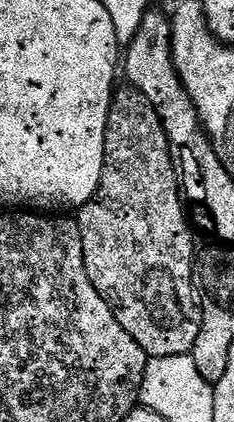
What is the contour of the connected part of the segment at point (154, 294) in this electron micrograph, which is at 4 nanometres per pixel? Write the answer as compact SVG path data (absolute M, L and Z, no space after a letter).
M122 86L114 89L111 97L110 111L107 114L107 130L103 133L103 173L99 178L99 188L95 196L88 204L84 204L77 212L77 223L81 234L81 246L83 247L83 261L89 282L105 298L105 302L111 308L111 312L117 318L117 322L126 332L134 338L137 346L146 352L148 357L156 356L186 356L191 347L197 342L199 325L201 323L201 304L197 299L197 289L193 283L193 269L195 266L195 234L185 219L185 204L181 199L181 184L177 179L177 168L173 163L171 150L167 142L167 132L163 129L163 122L155 112L154 106L133 87Z

